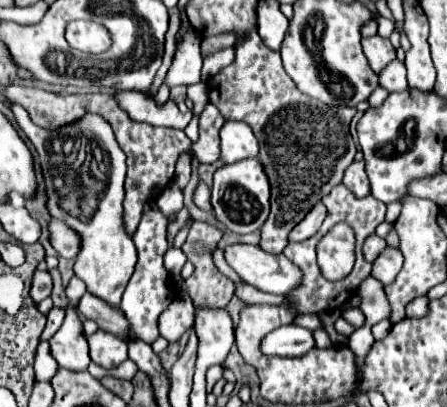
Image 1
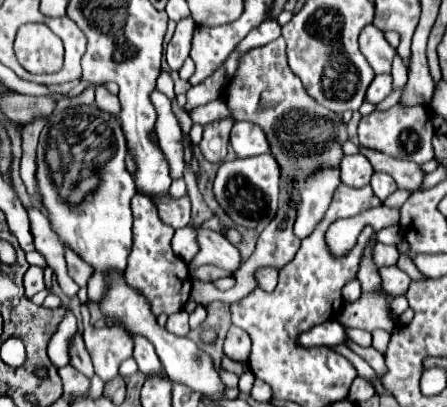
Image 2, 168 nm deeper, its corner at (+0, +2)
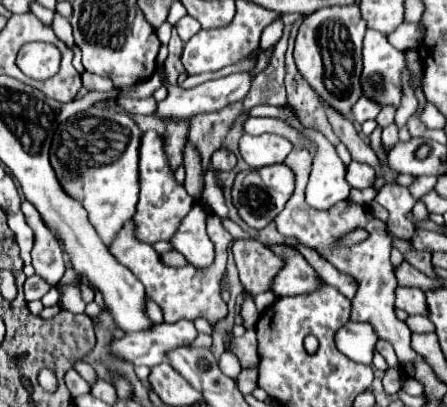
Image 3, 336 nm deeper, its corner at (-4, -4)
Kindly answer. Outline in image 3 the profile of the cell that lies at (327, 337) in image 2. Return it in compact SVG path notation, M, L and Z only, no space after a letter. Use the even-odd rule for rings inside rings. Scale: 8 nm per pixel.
M347 323L337 333L337 347L341 353L345 353L349 359L371 365L375 355L375 345L379 341L379 335L369 323Z

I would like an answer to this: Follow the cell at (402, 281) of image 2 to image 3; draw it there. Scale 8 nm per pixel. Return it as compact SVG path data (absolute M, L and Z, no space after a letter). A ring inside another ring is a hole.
M397 287L397 309L407 311L409 315L425 315L429 317L429 307L425 301L425 293L415 287Z

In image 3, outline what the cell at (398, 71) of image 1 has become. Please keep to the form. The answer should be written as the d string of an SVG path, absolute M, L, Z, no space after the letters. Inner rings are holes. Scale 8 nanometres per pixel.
M361 97L361 99L351 107L351 119L357 121L357 123L365 123L367 119L375 119L379 111L381 111L381 107L377 107L377 103L369 103L369 99Z

